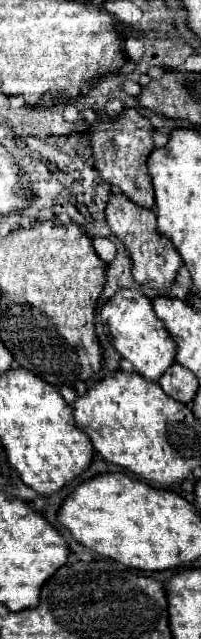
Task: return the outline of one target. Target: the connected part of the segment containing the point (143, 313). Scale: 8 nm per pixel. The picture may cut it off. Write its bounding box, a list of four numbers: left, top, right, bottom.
[101,289,175,381]

